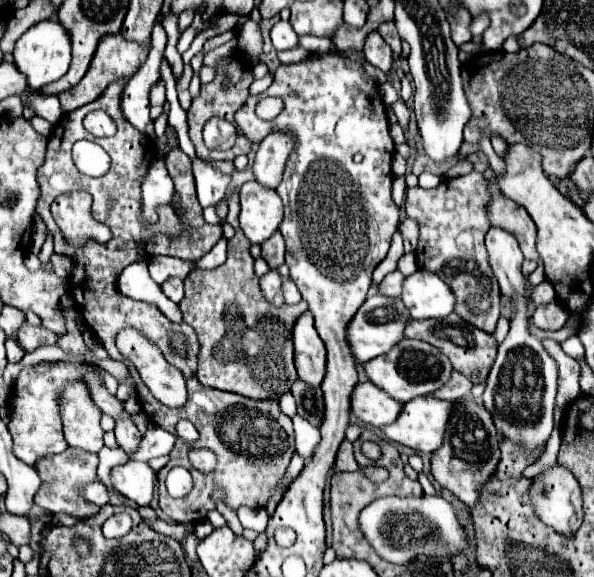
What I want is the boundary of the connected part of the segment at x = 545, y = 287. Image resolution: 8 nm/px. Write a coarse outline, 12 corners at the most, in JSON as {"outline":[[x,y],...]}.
{"outline":[[548,279],[530,289],[532,307],[554,303],[558,295]]}

